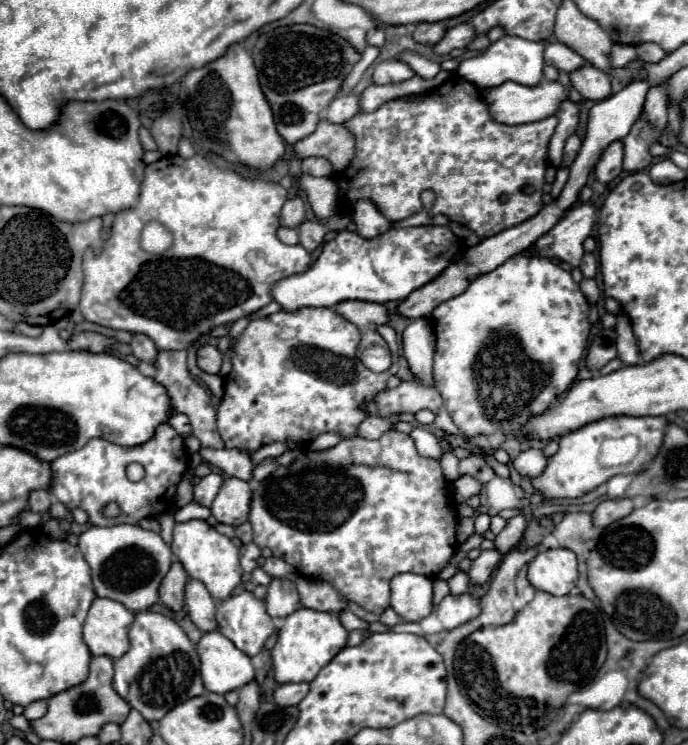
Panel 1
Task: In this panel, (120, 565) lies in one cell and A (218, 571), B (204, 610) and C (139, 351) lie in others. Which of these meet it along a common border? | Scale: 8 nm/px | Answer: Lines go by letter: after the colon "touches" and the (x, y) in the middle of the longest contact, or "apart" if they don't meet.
A: touches (171, 552)
B: apart
C: apart

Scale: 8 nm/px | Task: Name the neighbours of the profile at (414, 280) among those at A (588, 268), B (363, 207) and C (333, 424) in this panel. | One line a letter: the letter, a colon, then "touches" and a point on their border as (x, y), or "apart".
A: apart
B: touches (371, 237)
C: touches (307, 306)

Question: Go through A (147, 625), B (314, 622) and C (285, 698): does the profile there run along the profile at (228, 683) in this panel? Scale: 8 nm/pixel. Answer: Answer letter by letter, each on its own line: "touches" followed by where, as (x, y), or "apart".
A: touches (199, 668)
B: apart
C: apart

